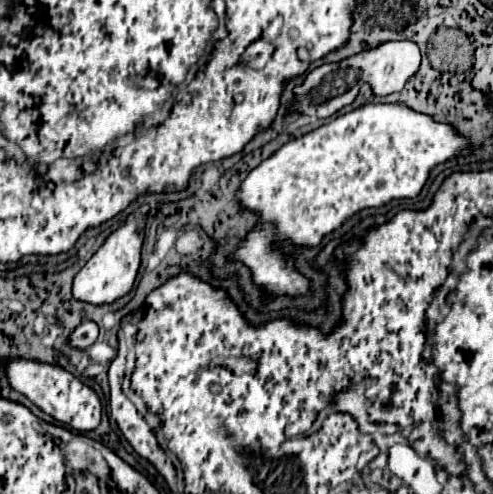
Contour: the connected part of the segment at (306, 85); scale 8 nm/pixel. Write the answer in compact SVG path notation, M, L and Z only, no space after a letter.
M385 42L379 50L367 50L367 54L355 54L355 58L347 58L339 64L323 64L305 76L305 82L295 88L297 94L297 110L307 116L329 118L343 106L349 106L357 94L361 84L369 84L375 96L387 96L391 92L403 90L409 78L417 74L421 66L421 50L415 42Z

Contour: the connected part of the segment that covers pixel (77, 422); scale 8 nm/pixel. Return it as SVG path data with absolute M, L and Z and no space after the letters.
M11 362L11 386L25 394L37 408L55 418L57 422L69 426L77 432L91 432L101 422L101 402L99 396L79 382L73 374L65 372L59 366L43 364L43 362Z

